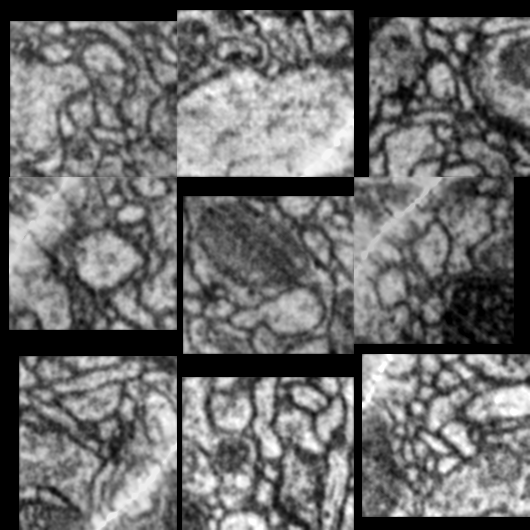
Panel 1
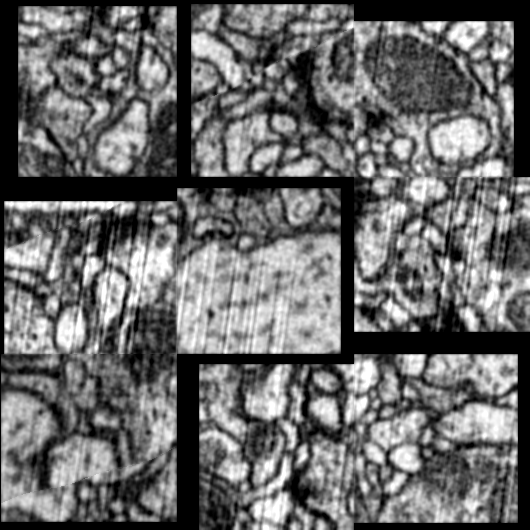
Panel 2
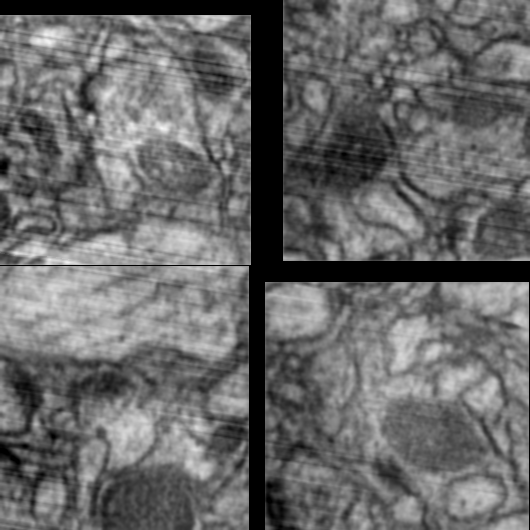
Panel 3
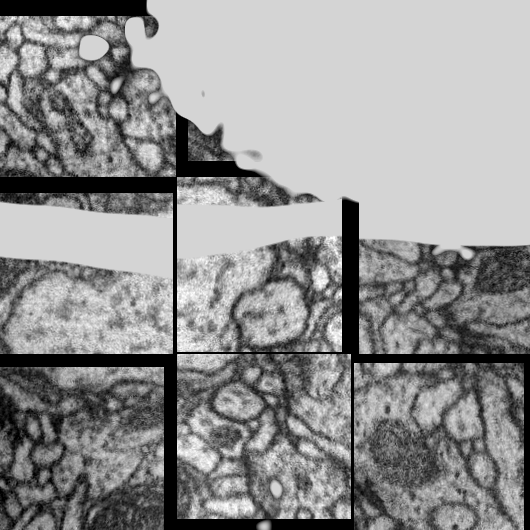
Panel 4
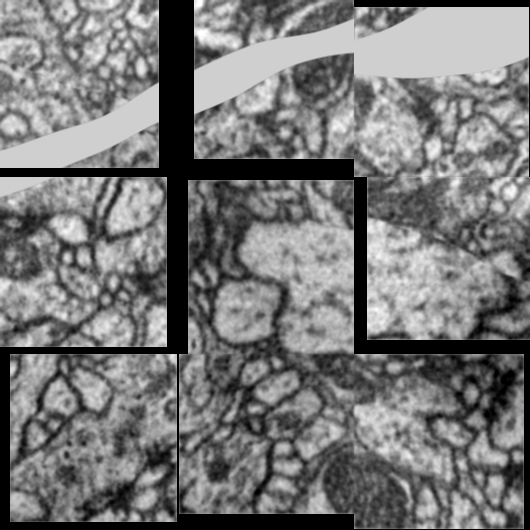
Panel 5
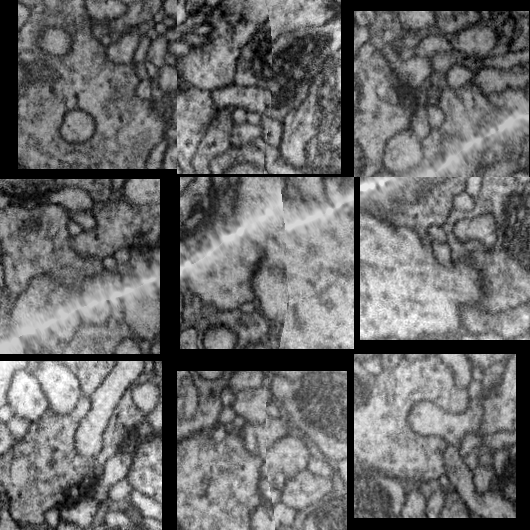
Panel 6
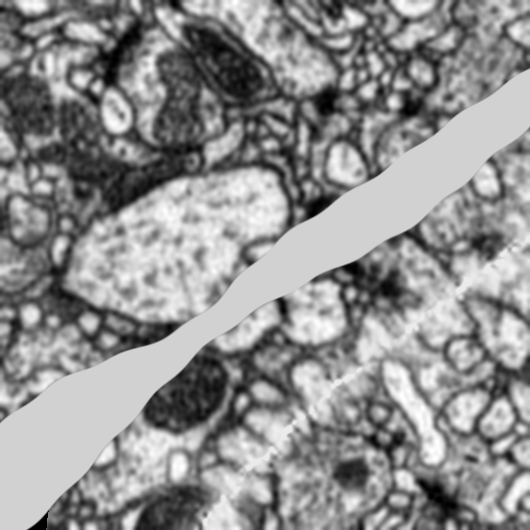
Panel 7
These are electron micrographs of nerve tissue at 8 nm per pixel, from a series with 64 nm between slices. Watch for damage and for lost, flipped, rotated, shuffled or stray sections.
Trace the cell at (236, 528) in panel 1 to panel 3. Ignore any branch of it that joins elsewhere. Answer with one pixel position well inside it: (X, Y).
(235, 502)

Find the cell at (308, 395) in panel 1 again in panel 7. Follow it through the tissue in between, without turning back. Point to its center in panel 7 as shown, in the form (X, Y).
(263, 391)

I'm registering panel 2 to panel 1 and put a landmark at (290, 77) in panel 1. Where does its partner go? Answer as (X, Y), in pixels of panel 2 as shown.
(267, 253)

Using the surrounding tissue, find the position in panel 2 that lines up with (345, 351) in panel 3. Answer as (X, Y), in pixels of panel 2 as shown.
(171, 493)

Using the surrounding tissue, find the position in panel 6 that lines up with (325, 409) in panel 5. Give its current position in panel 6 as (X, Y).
(318, 462)

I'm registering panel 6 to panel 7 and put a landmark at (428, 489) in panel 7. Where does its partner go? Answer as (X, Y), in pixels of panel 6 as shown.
(91, 481)

